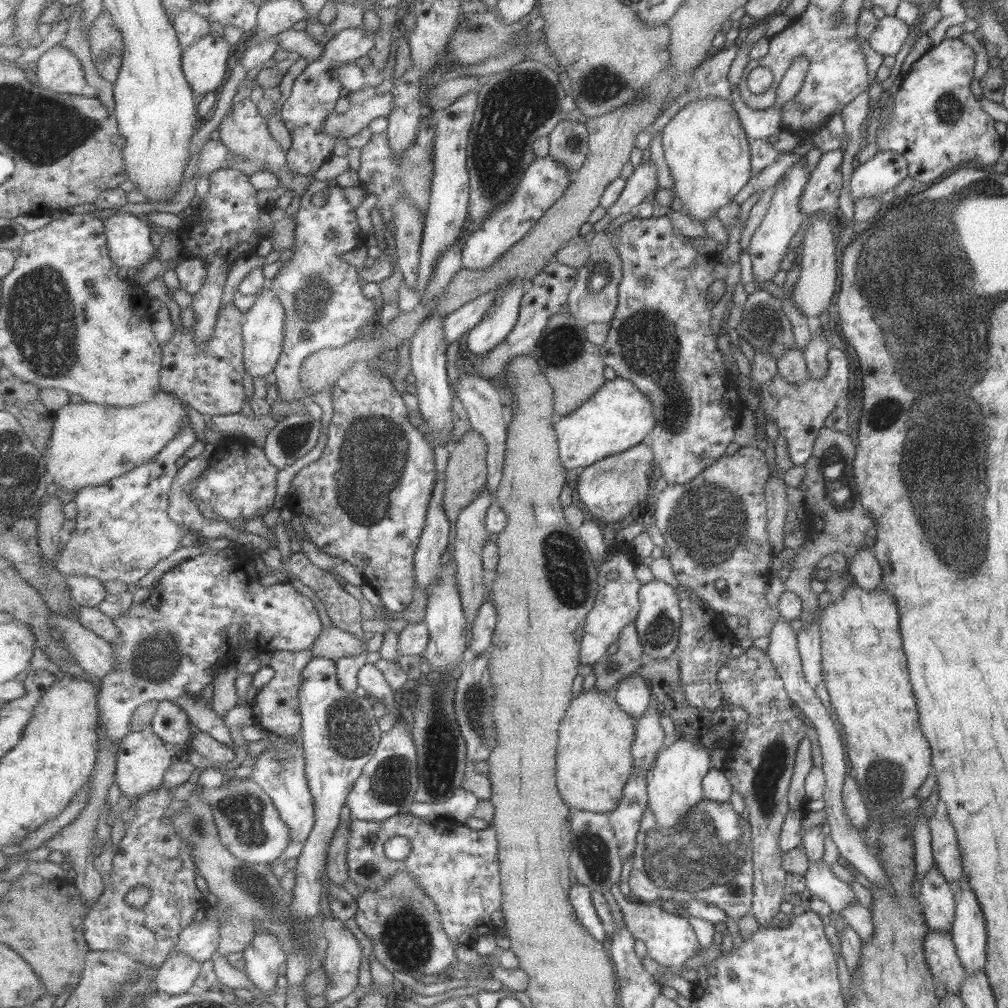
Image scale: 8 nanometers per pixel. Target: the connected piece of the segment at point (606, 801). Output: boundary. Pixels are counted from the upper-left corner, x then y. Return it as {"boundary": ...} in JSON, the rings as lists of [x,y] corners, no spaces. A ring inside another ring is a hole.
{"boundary":[[[594,685],[574,699],[561,730],[558,782],[562,797],[566,799],[566,803],[572,807],[572,810],[584,809],[592,812],[609,813],[621,804],[626,781],[635,770],[632,746],[636,738],[637,733],[632,716],[618,705],[613,694],[604,693]]]}

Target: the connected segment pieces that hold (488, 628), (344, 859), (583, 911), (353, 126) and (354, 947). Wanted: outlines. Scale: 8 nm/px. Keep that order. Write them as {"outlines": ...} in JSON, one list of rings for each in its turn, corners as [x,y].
{"outlines":[[[[493,599],[482,606],[472,631],[472,657],[482,656],[492,648],[499,624],[499,612]]],[[[351,818],[348,822],[344,821],[342,826],[336,832],[336,836],[329,850],[329,873],[330,878],[338,886],[346,886],[346,882],[351,878],[349,868],[350,854],[350,833],[352,833],[352,824],[354,819]]],[[[578,882],[573,885],[571,898],[576,907],[578,916],[585,923],[586,928],[590,930],[594,938],[602,942],[606,938],[605,926],[602,925],[602,919],[596,914],[596,907],[593,904],[593,891],[586,884]]],[[[393,91],[385,95],[367,97],[363,101],[353,101],[345,113],[336,111],[328,117],[326,130],[336,139],[340,139],[341,136],[350,138],[370,127],[376,118],[391,116],[394,110],[396,105]]],[[[339,918],[324,922],[324,935],[329,941],[325,970],[329,977],[327,1000],[336,1004],[360,987],[360,968],[364,960],[364,948],[360,940],[346,928]]]]}

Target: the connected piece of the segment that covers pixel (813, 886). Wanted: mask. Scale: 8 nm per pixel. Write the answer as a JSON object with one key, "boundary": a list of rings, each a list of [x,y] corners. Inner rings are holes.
{"boundary":[[[824,860],[810,863],[807,868],[806,886],[808,890],[823,900],[833,912],[842,912],[848,903],[858,903],[858,898],[850,884],[840,880]]]}

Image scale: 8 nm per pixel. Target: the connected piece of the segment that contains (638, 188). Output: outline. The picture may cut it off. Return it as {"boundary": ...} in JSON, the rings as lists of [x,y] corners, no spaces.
{"boundary":[[[652,160],[648,164],[643,162],[638,164],[627,178],[626,186],[616,202],[607,210],[608,216],[614,219],[634,211],[651,190],[657,190],[659,188],[657,170],[658,167]]]}

